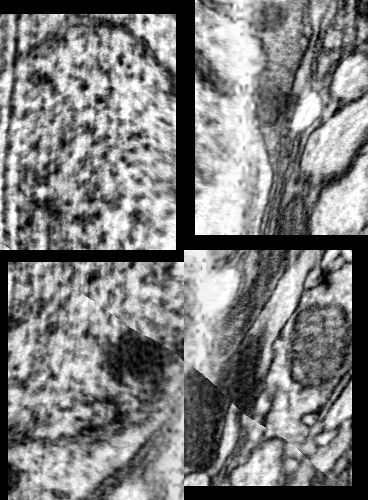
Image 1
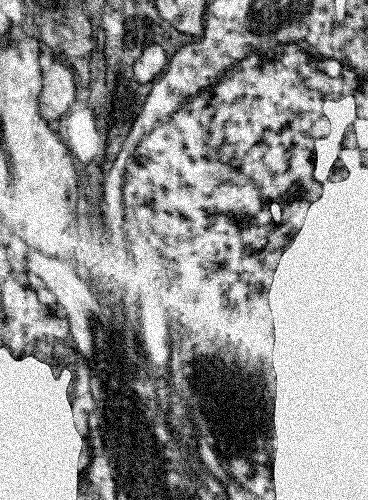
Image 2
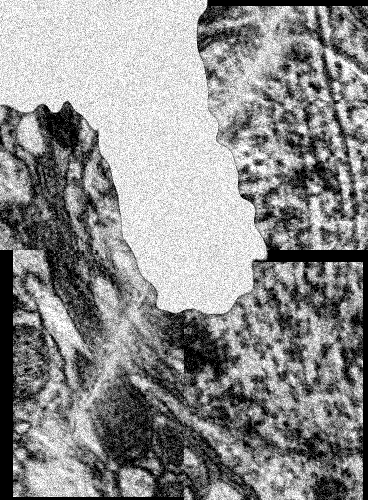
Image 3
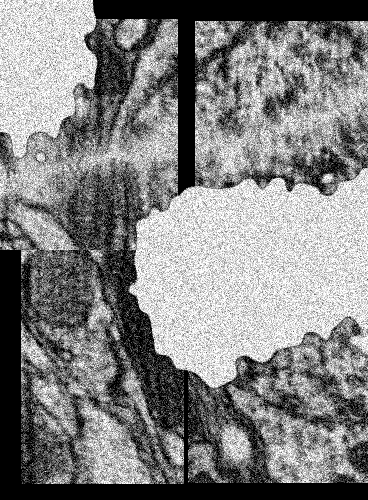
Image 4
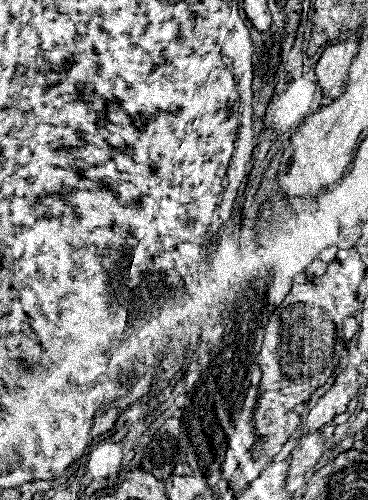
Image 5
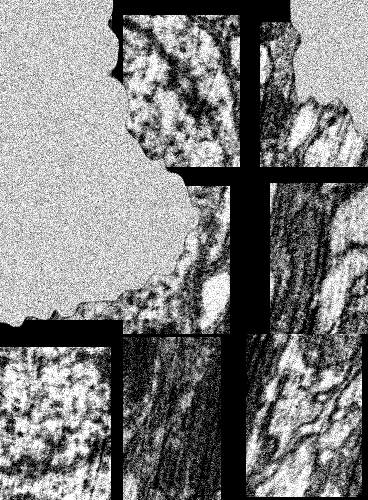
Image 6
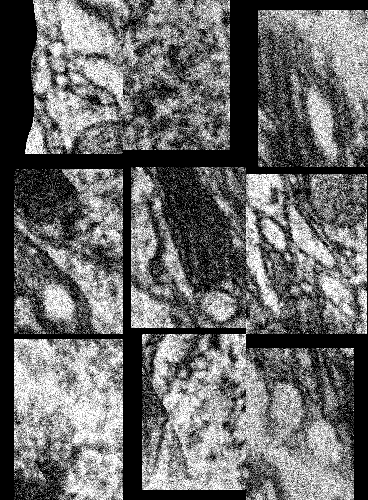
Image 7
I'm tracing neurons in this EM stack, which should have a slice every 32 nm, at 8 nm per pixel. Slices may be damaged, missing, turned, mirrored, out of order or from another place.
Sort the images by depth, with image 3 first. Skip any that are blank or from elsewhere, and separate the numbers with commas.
3, 1, 6, 7, 4, 2, 5

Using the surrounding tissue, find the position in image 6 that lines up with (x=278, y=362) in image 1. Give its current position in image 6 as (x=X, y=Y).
(x=291, y=346)

